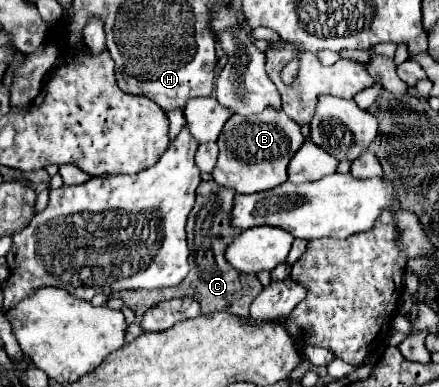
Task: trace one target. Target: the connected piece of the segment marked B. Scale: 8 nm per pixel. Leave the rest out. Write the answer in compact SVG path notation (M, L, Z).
M264 109L252 117L232 115L220 137L220 157L212 171L212 177L218 185L232 187L236 193L260 193L264 189L274 189L288 179L288 161L300 149L306 137L300 131L300 125L292 121L284 111Z

